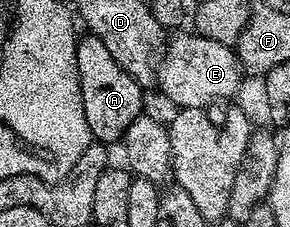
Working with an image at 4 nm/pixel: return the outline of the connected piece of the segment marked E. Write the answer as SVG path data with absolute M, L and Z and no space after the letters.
M184 30L167 41L156 66L156 84L160 92L181 108L203 108L228 100L240 88L242 69L240 60L229 45L214 42L214 38L197 36L195 31Z

